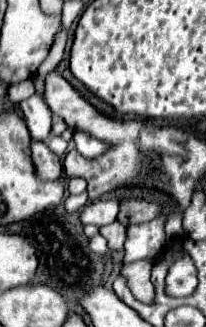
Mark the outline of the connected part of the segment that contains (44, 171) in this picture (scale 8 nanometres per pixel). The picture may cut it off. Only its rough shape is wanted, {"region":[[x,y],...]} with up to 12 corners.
{"region":[[32,140],[32,160],[42,180],[58,180],[62,160],[46,142]]}

